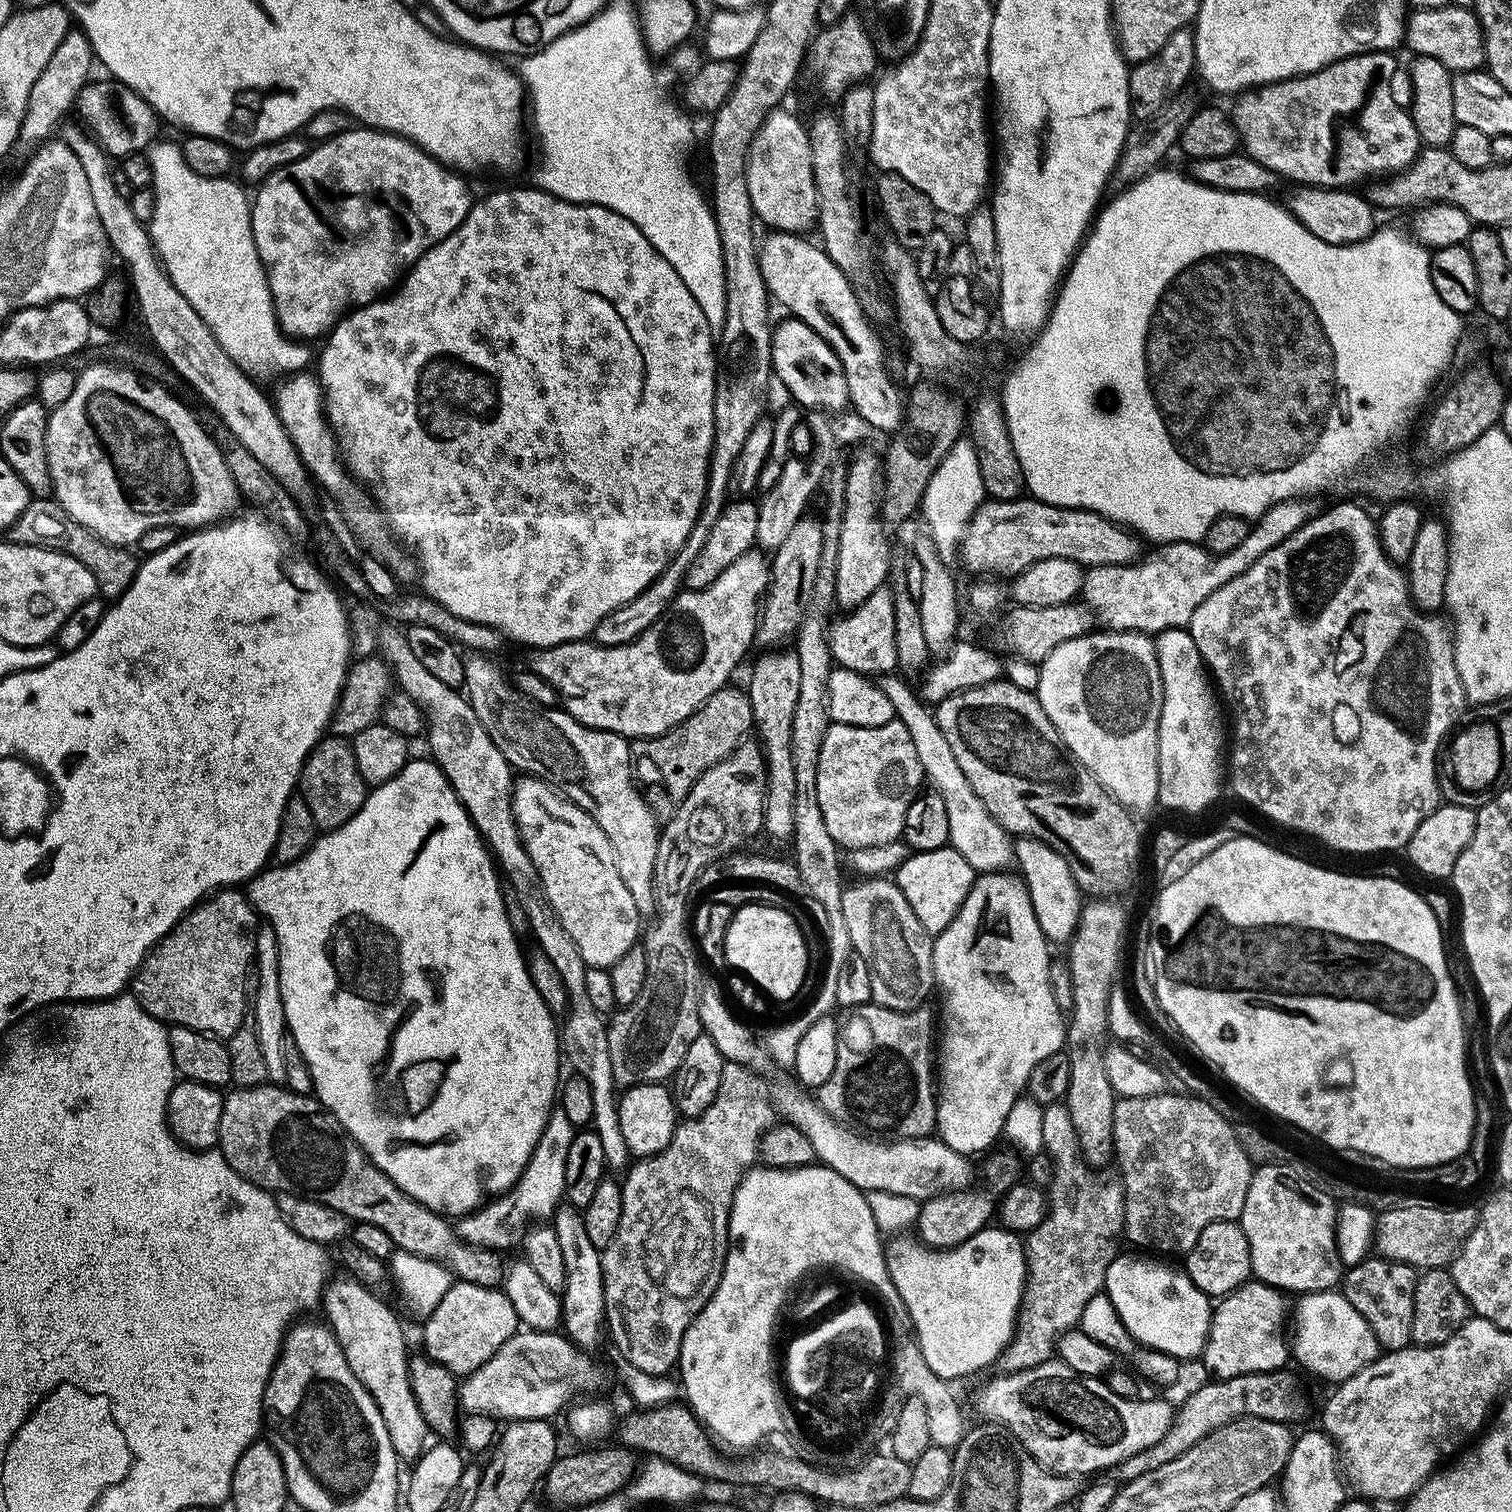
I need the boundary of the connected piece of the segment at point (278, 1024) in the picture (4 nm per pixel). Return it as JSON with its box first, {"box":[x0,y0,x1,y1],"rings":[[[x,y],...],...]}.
{"box":[250,926,288,1086],"rings":[[[260,926],[256,929],[256,959],[254,961],[254,988],[256,984],[256,993],[251,993],[250,996],[250,1020],[256,1029],[258,1034],[258,1046],[262,1046],[262,1055],[266,1061],[266,1074],[268,1075],[268,1080],[271,1083],[280,1086],[285,1083],[284,1079],[288,1076],[288,1060],[284,1057],[284,1040],[286,1044],[286,1037],[288,1036],[288,1023],[286,1022],[286,1010],[282,1006],[282,982],[280,981],[280,937],[274,934],[274,930],[271,926]]]}

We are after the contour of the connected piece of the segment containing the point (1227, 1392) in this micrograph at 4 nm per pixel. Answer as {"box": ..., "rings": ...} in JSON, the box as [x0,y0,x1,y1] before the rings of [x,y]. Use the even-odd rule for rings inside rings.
{"box":[1118,1370,1308,1482],"rings":[[[1289,1370],[1274,1372],[1255,1372],[1242,1374],[1229,1380],[1209,1379],[1209,1384],[1196,1388],[1175,1409],[1170,1430],[1154,1446],[1134,1454],[1134,1458],[1126,1458],[1118,1465],[1119,1479],[1127,1482],[1134,1478],[1142,1478],[1142,1474],[1150,1474],[1150,1470],[1158,1470],[1166,1462],[1174,1462],[1186,1450],[1193,1448],[1202,1438],[1214,1434],[1222,1426],[1235,1420],[1243,1420],[1245,1416],[1257,1416],[1259,1420],[1279,1420],[1293,1422],[1300,1420],[1308,1412],[1308,1400],[1304,1397],[1304,1388],[1300,1380]]]}

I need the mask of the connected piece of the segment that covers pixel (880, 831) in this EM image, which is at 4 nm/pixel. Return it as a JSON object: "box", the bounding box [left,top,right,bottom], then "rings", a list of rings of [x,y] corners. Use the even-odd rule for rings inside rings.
{"box":[816,718,924,850],"rings":[[[893,718],[893,720],[886,722],[882,726],[870,726],[869,728],[859,728],[858,726],[838,724],[835,722],[829,723],[828,729],[824,734],[824,738],[820,742],[816,782],[818,784],[818,806],[821,807],[822,822],[826,822],[826,830],[830,830],[830,838],[834,838],[837,845],[844,847],[845,844],[845,849],[851,850],[853,848],[882,846],[883,844],[889,844],[894,840],[900,840],[904,835],[904,819],[906,818],[906,810],[910,806],[910,802],[913,798],[918,795],[918,789],[921,787],[919,784],[922,784],[923,780],[924,771],[918,762],[918,753],[914,750],[914,742],[910,742],[910,730],[906,730],[906,726],[902,721]]]}

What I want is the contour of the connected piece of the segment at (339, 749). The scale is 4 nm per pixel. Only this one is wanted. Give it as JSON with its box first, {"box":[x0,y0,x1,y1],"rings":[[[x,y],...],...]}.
{"box":[298,734,369,833],"rings":[[[328,734],[316,743],[300,771],[298,795],[306,802],[306,806],[310,806],[310,814],[314,814],[314,822],[321,833],[331,832],[332,829],[340,828],[346,822],[350,822],[350,818],[354,818],[354,814],[358,814],[358,810],[363,806],[369,791],[369,785],[365,784],[358,770],[358,762],[354,758],[351,743],[339,736]]]}

